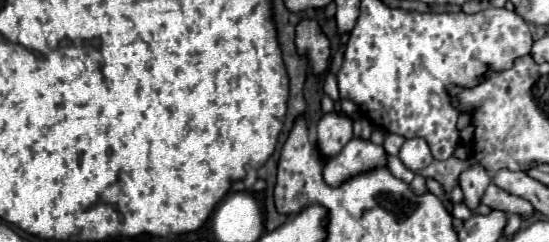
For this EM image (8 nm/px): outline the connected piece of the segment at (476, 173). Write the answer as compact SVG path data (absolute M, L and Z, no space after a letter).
M473 164L469 170L465 170L461 174L461 190L465 194L465 206L473 212L479 204L481 204L481 196L483 196L483 190L491 184L491 176L489 172L481 166L481 164Z

